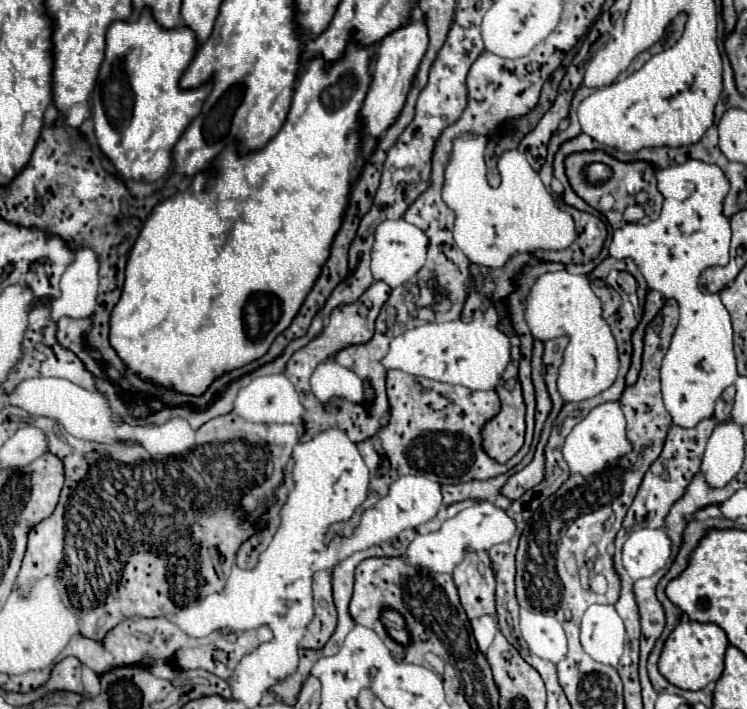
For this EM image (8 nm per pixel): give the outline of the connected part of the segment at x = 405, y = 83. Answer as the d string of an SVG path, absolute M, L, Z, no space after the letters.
M418 19L418 21L408 21L402 29L396 29L394 33L388 33L376 49L376 57L374 57L374 65L372 65L372 85L370 91L366 95L364 107L362 107L362 117L364 117L364 127L362 127L362 135L368 137L380 137L400 115L402 105L406 101L406 93L412 85L412 79L418 71L418 65L426 53L428 47L428 29L426 29L426 21Z

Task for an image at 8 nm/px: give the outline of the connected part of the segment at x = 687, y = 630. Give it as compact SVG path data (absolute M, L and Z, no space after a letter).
M684 619L668 635L662 655L658 659L658 669L672 685L678 685L680 689L698 691L722 675L726 647L728 637L716 623L698 623Z

